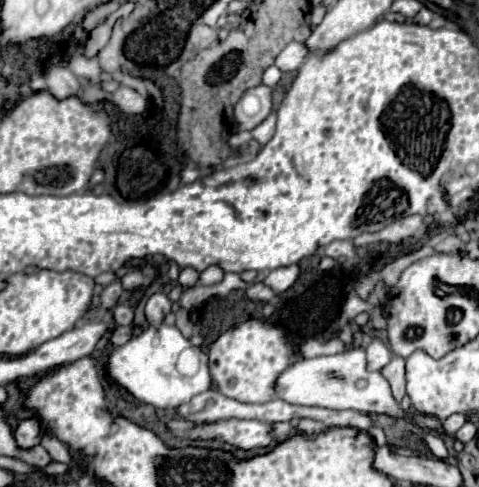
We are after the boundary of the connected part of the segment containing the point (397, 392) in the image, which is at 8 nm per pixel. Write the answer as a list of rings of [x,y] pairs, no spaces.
[[[394,356],[390,364],[382,368],[382,376],[390,382],[392,394],[400,402],[406,394],[406,360],[400,356]]]

